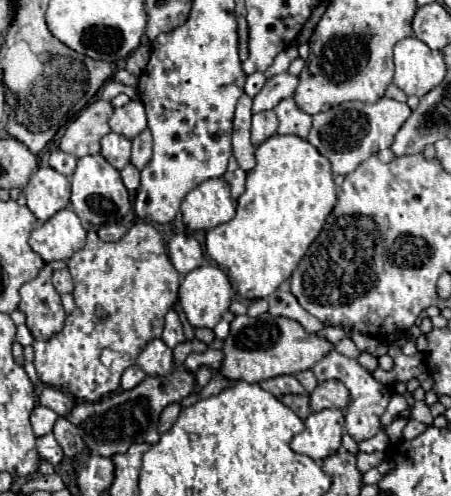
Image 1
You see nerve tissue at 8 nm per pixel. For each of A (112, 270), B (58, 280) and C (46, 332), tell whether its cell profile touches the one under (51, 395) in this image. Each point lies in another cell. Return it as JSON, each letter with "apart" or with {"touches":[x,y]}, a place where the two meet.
{"A":{"touches":[63,391]},"B":"apart","C":"apart"}

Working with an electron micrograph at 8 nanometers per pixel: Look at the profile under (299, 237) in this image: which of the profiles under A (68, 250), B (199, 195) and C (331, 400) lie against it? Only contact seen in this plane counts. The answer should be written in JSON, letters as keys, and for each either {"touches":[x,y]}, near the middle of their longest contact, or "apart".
{"A":"apart","B":{"touches":[225,221]},"C":"apart"}

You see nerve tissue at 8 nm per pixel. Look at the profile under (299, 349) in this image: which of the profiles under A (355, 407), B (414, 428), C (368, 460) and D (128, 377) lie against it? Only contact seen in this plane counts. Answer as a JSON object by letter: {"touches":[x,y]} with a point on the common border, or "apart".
{"A":{"touches":[321,359]},"B":"apart","C":"apart","D":"apart"}

